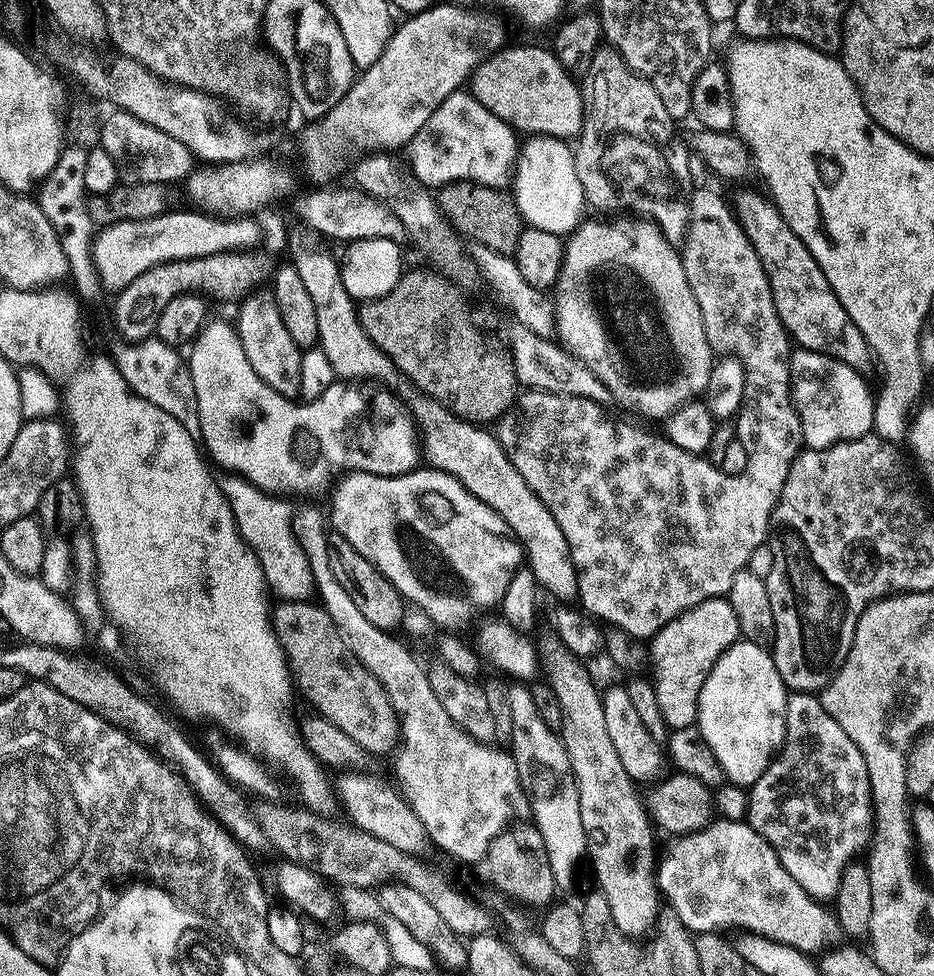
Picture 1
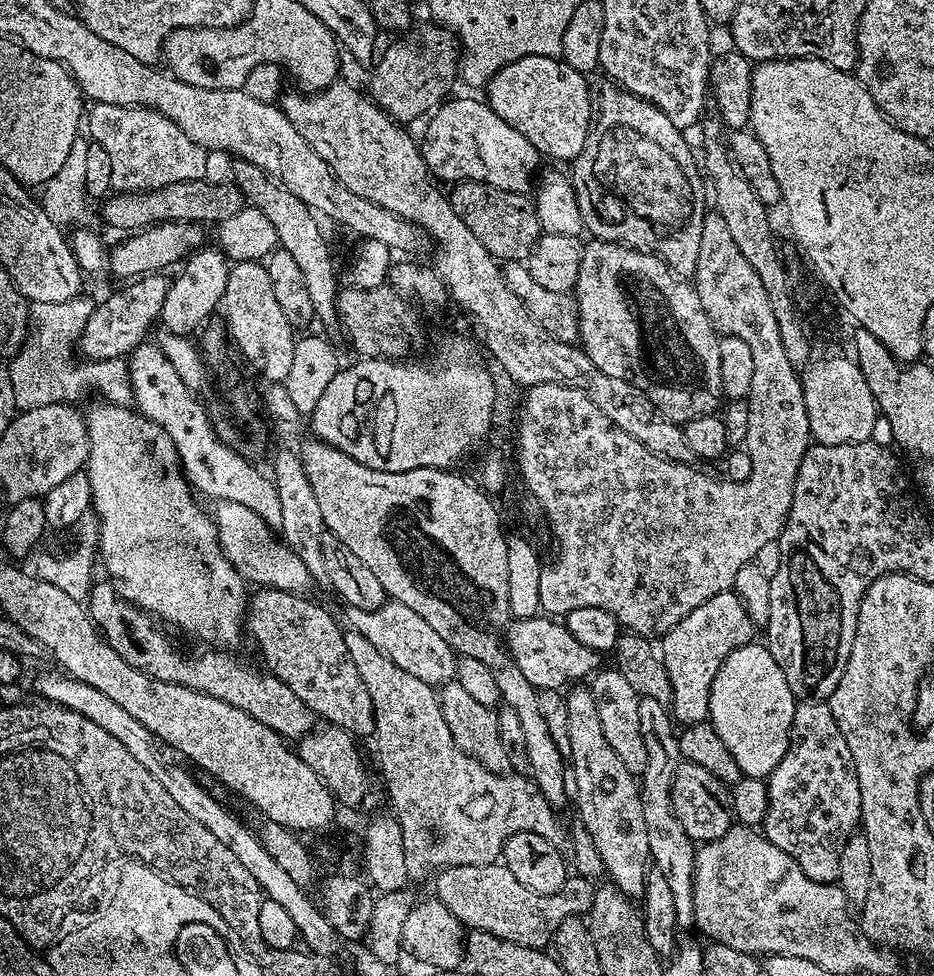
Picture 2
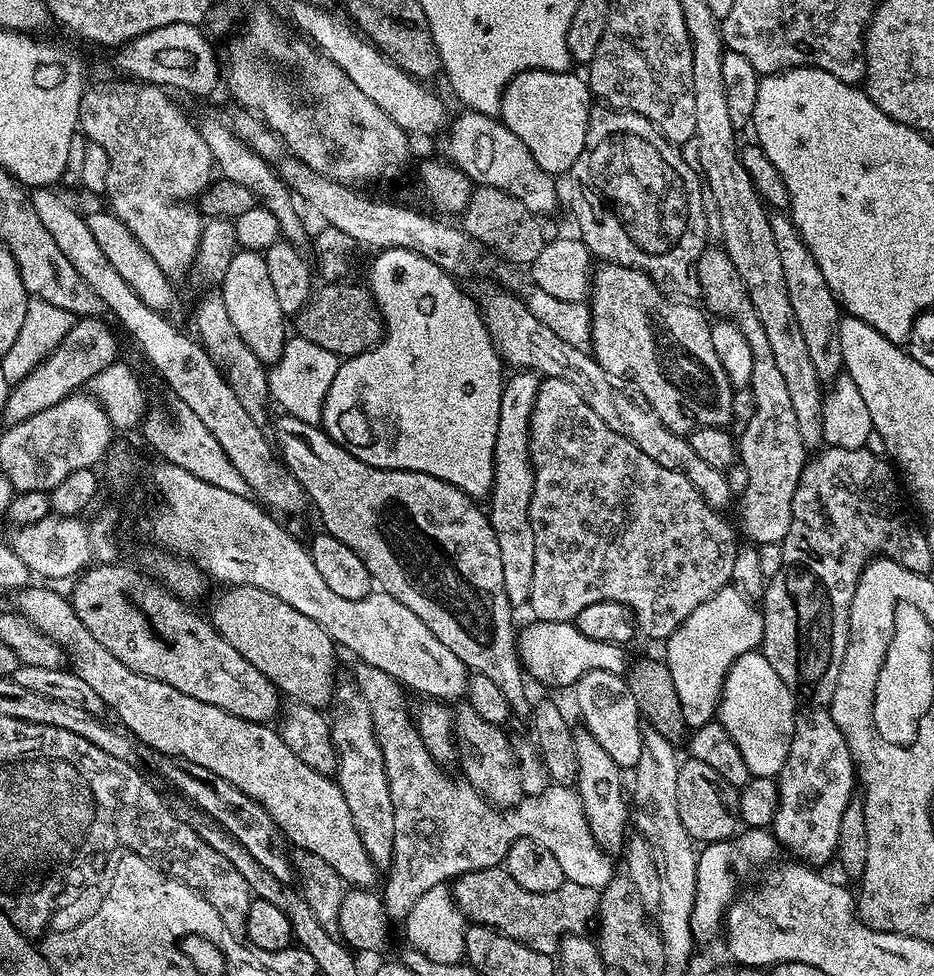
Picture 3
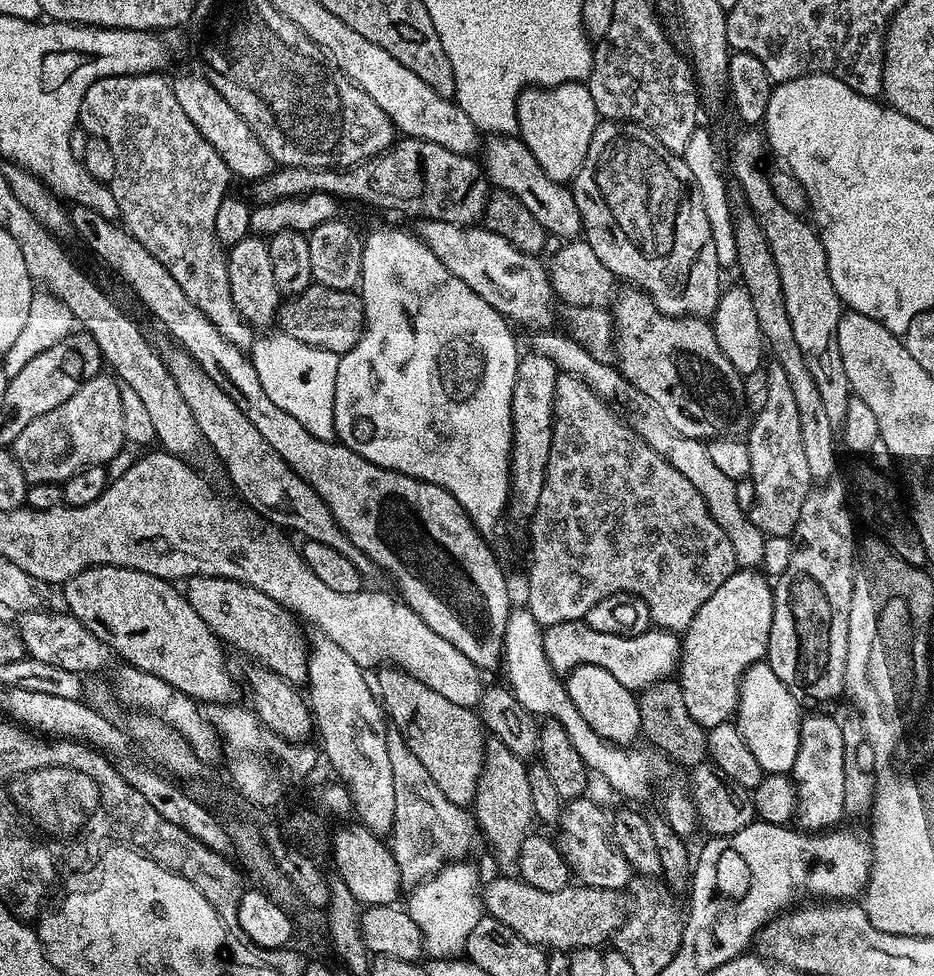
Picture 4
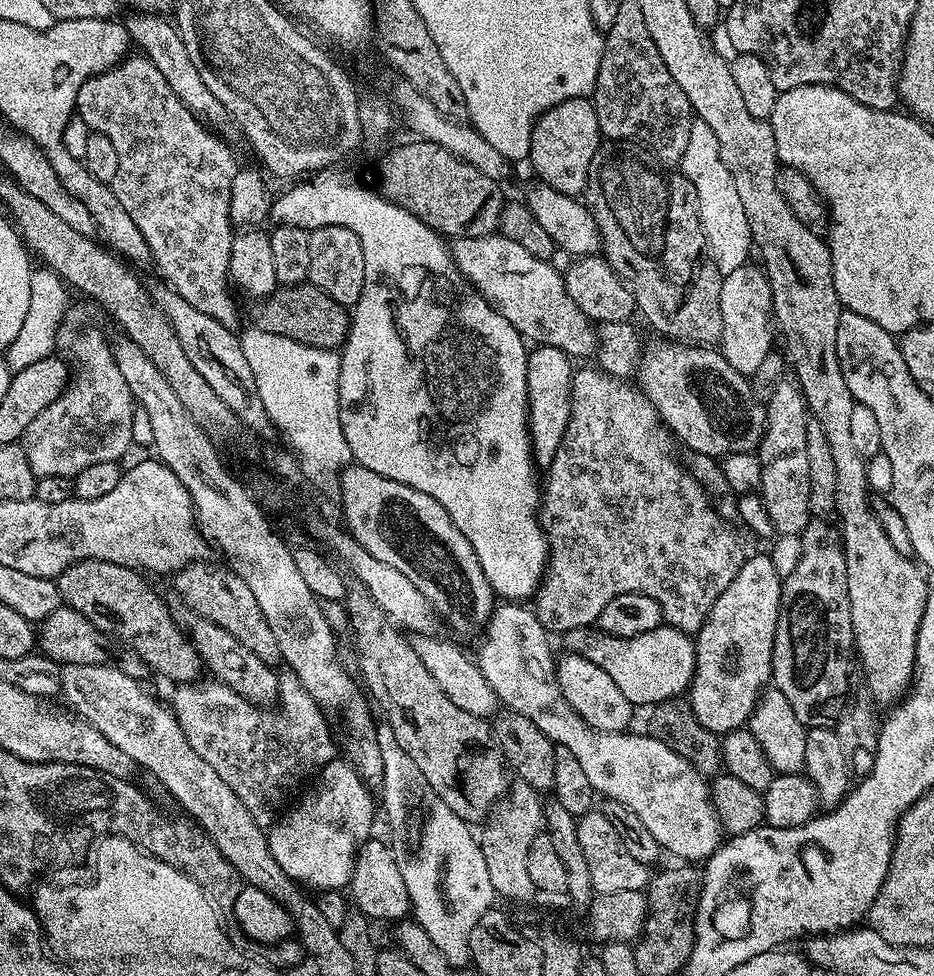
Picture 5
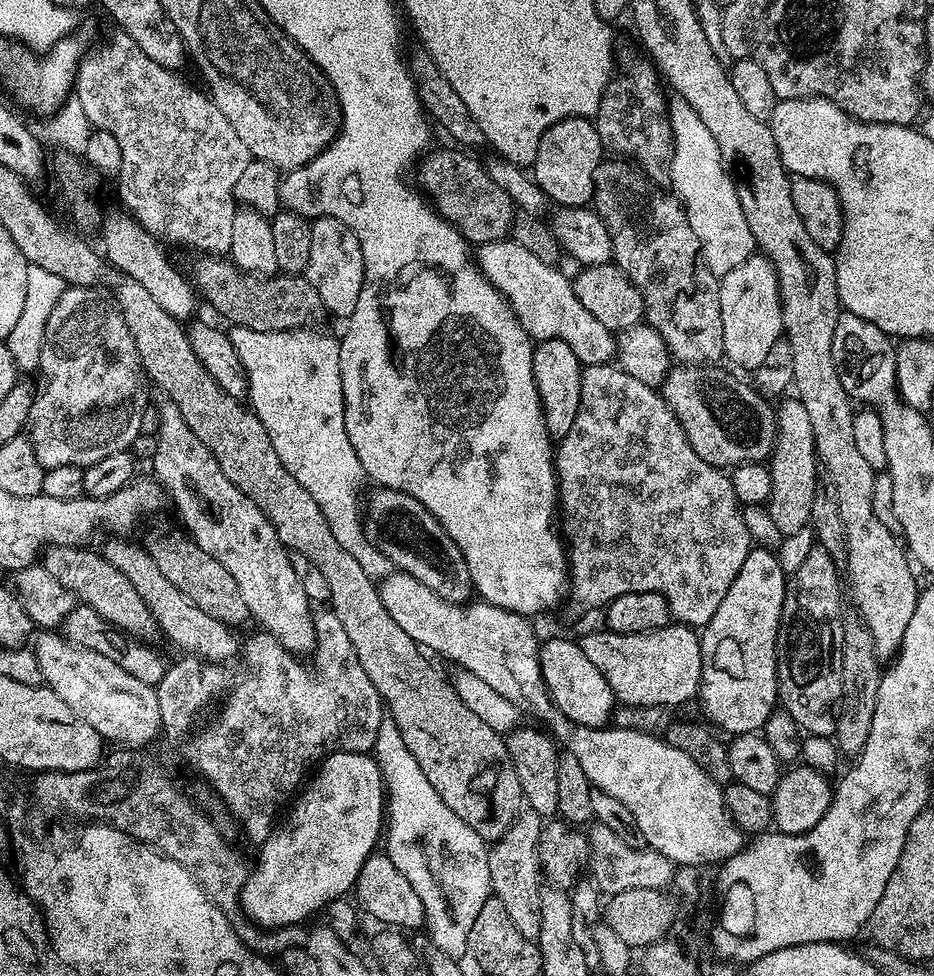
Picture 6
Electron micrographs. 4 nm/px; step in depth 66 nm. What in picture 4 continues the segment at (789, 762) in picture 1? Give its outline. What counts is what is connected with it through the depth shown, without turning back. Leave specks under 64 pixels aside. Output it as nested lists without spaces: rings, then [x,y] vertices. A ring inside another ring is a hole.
[[[820,712],[813,716],[805,715],[801,719],[798,758],[794,758],[790,775],[796,783],[794,820],[801,829],[819,834],[837,827],[845,819],[843,803],[846,774],[843,773],[843,738],[839,719],[823,716]]]

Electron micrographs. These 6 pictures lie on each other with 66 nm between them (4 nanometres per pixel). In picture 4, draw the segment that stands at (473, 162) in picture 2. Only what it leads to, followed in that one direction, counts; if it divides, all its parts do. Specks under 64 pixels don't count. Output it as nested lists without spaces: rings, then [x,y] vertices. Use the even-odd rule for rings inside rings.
[[[493,135],[492,140],[483,145],[484,160],[482,167],[487,178],[499,191],[509,192],[514,198],[518,198],[538,218],[538,222],[544,227],[545,233],[549,237],[557,236],[560,240],[572,240],[575,236],[579,237],[582,232],[580,222],[580,211],[578,202],[574,202],[571,187],[554,182],[538,166],[538,158],[530,154],[530,150],[525,146],[523,140],[519,138],[509,138],[507,136]]]

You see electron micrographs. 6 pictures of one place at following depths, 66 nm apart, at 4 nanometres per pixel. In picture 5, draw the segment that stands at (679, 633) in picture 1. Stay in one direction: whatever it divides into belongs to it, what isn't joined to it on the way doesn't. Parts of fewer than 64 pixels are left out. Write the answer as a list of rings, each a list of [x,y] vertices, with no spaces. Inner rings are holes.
[[[749,555],[734,582],[722,590],[706,622],[695,633],[696,669],[692,675],[690,707],[717,734],[743,728],[772,679],[772,651],[780,617],[782,572],[768,556]]]

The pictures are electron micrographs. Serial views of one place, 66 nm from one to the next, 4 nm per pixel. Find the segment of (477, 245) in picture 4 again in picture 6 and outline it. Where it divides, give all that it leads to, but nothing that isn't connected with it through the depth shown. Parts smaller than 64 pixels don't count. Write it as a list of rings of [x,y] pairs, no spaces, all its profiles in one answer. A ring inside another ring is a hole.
[[[505,238],[486,242],[475,249],[474,259],[480,273],[504,295],[518,322],[531,336],[539,342],[558,338],[574,350],[581,365],[611,364],[616,356],[616,336],[611,328],[602,326],[574,294],[572,281],[559,273],[555,264],[542,262],[533,252],[526,250],[517,240]]]

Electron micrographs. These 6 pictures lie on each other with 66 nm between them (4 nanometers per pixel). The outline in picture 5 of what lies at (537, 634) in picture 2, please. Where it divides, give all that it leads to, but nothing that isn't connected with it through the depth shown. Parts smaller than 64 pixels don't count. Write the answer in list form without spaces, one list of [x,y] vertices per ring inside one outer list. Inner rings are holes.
[[[661,626],[634,638],[614,638],[601,632],[599,627],[575,628],[563,633],[565,649],[578,654],[594,666],[606,670],[610,679],[626,694],[633,706],[655,706],[663,700],[683,697],[691,689],[692,675],[696,669],[696,645],[693,637],[676,628]]]

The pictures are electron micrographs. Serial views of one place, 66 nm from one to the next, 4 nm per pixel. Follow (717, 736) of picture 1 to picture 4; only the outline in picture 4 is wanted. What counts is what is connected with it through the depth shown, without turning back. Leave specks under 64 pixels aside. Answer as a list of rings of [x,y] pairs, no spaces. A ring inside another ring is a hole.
[[[761,662],[748,669],[740,681],[740,704],[736,707],[734,723],[736,729],[746,738],[746,746],[758,758],[765,774],[769,772],[791,773],[794,758],[798,758],[800,741],[800,722],[802,719],[801,701],[793,696],[791,690],[774,674],[774,670]]]

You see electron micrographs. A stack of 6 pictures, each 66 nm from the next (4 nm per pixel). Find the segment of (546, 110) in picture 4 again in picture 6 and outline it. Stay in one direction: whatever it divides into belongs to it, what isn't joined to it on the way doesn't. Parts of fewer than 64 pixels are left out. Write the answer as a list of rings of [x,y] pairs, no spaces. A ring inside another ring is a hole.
[[[571,116],[542,134],[534,165],[534,179],[549,201],[561,208],[583,208],[592,204],[596,192],[596,169],[602,163],[600,139],[591,119]]]

